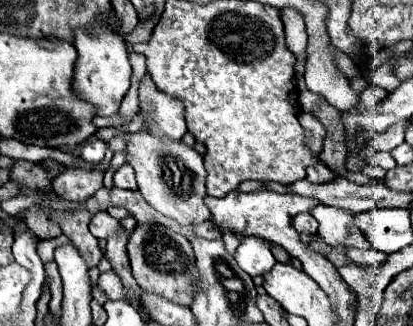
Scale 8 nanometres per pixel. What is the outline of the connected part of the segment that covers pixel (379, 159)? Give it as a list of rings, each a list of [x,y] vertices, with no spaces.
[[[375,153],[367,164],[371,166],[383,167],[385,171],[389,171],[389,169],[395,169],[397,167],[397,163],[395,163],[395,159],[389,155],[389,153]]]

